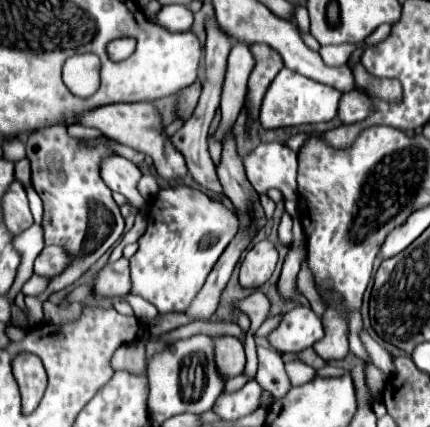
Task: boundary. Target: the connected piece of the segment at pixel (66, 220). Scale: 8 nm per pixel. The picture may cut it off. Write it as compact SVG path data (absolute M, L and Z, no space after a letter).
M66 127L40 129L40 131L30 133L26 139L26 157L30 159L30 167L32 167L32 187L36 189L36 193L40 195L40 199L44 203L44 223L42 223L44 243L60 245L72 255L72 263L68 265L68 269L62 275L54 277L42 295L30 297L30 327L32 329L44 325L42 301L46 301L54 291L60 291L60 289L72 285L90 265L94 265L120 239L120 235L124 231L124 217L120 215L120 207L116 205L116 201L112 199L112 191L104 185L104 181L100 177L100 161L104 161L104 157L110 157L110 155L114 155L114 153L108 145L104 145L104 143L86 145L84 139L70 137L66 133Z

